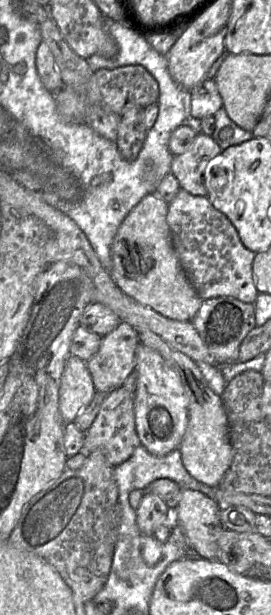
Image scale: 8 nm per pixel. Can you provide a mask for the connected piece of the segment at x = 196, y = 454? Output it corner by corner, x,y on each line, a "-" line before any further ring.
134,328
137,330
140,343
157,351
178,374
188,398
187,428
178,447
184,467
197,481
209,487
217,487
233,459
227,415
220,396
210,389
195,361
172,348
149,328

